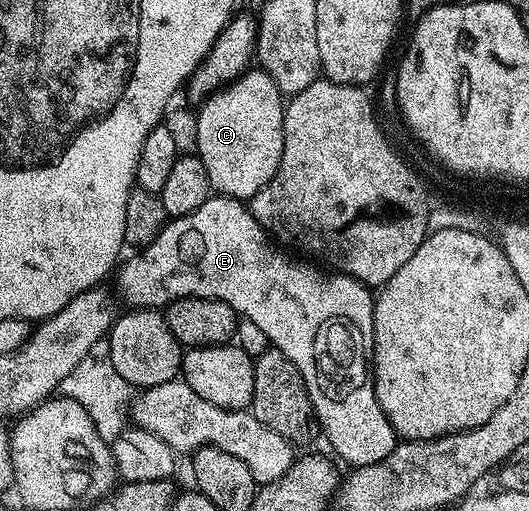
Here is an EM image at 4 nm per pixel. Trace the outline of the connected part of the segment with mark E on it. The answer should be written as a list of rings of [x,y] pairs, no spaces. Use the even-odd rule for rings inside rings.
[[[212,196],[201,204],[201,208],[197,208],[197,212],[170,219],[157,240],[142,247],[136,258],[129,259],[127,263],[124,261],[118,267],[117,275],[124,296],[135,308],[166,308],[178,298],[208,298],[221,300],[229,304],[229,308],[233,308],[240,318],[253,320],[253,324],[265,332],[268,343],[274,349],[285,352],[285,356],[297,364],[315,409],[315,421],[321,427],[322,437],[324,434],[328,444],[335,449],[334,457],[348,462],[351,468],[377,464],[393,452],[397,435],[375,391],[375,298],[372,291],[365,283],[347,274],[328,272],[318,265],[298,262],[282,252],[287,253],[276,245],[263,225],[252,216],[246,201]]]

